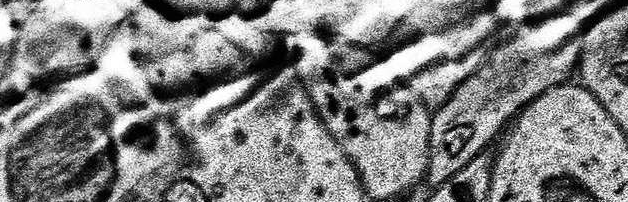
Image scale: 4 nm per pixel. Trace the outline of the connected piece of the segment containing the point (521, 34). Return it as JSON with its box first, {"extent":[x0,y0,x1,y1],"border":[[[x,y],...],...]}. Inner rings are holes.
{"extent":[427,16,583,186],"border":[[[550,16],[533,25],[522,25],[514,32],[516,33],[505,41],[495,53],[493,53],[494,51],[490,53],[489,59],[471,79],[462,81],[462,84],[454,89],[455,97],[439,113],[434,113],[431,122],[431,153],[427,167],[427,180],[430,183],[433,182],[432,185],[438,186],[449,182],[449,178],[457,178],[457,174],[461,174],[461,170],[465,170],[465,166],[469,166],[469,162],[473,162],[473,158],[488,151],[492,147],[491,143],[499,135],[501,135],[500,137],[504,135],[508,125],[524,109],[547,93],[566,85],[573,70],[576,71],[582,61],[583,46],[580,35],[575,35],[564,27],[558,16]]]}

